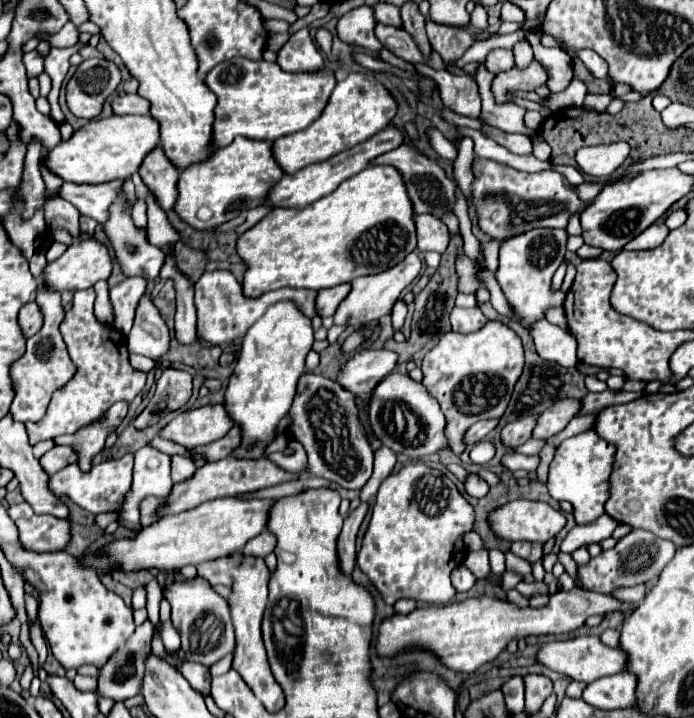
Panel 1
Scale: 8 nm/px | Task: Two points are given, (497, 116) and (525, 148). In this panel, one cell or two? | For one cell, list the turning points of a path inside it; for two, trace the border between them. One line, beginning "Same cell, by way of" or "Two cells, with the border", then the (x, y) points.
Two cells, with the border (480, 116), (483, 119), (483, 122), (485, 122), (485, 124), (493, 126), (493, 128), (498, 128), (503, 132), (531, 136)

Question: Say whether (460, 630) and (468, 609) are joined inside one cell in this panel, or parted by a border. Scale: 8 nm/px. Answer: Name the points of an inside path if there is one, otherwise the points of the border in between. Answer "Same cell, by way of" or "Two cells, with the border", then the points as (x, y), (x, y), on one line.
Same cell, by way of (462, 619)

